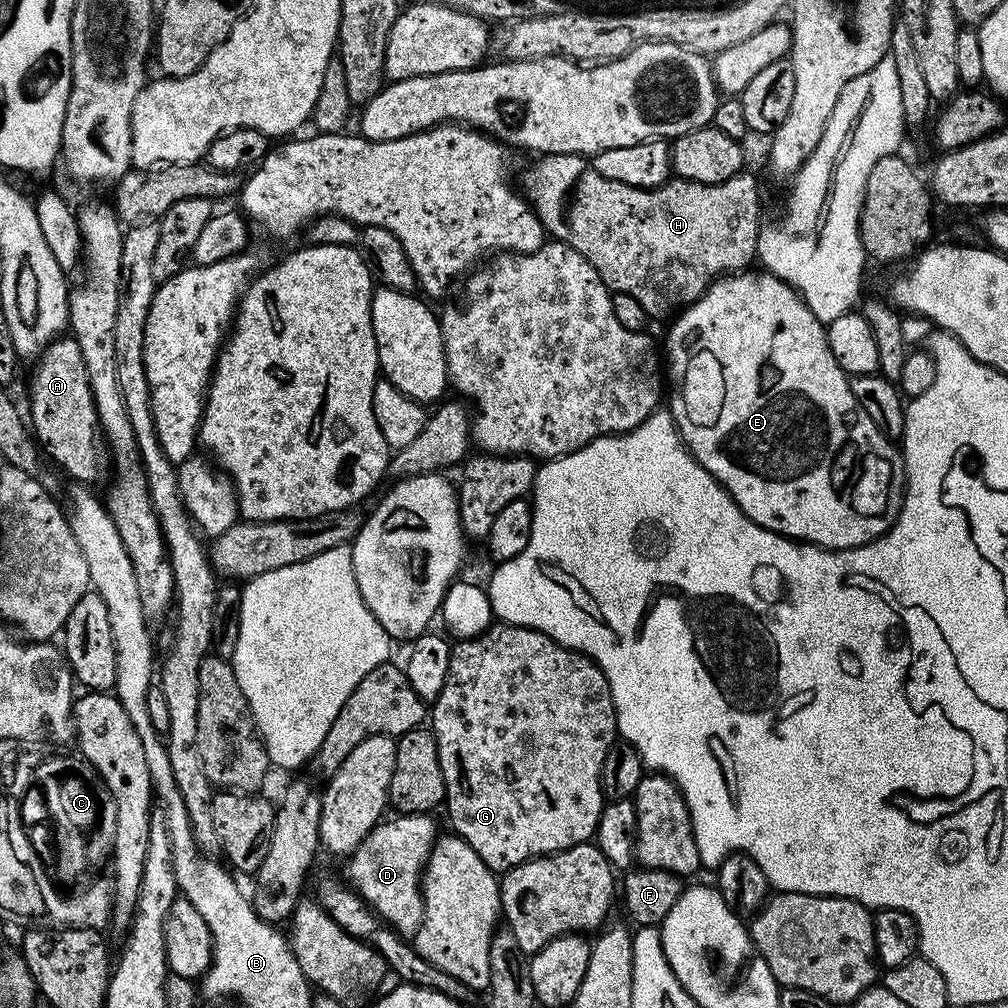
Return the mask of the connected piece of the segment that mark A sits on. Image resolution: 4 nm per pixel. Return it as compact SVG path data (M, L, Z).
M64 334L53 340L51 344L45 344L36 362L32 381L28 384L28 412L26 408L26 416L30 421L34 439L42 449L43 455L47 459L49 456L62 471L69 472L74 478L73 481L92 486L100 476L102 433L100 419L94 406L94 394L90 390L90 378L86 374L86 364L82 362L82 350L79 349L78 342L73 336Z

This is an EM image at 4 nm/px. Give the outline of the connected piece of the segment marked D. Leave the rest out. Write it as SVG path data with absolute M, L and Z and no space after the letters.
M409 812L407 814L393 815L393 820L389 818L381 819L370 834L351 852L347 857L344 872L347 883L353 888L364 901L372 907L373 912L380 917L383 923L389 928L395 928L399 936L405 938L415 937L416 931L422 926L424 917L424 894L422 891L422 873L428 855L432 852L432 846L437 839L436 824L431 819L431 815L422 812Z

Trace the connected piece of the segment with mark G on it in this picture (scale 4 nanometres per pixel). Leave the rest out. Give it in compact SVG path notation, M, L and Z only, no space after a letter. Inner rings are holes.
M503 622L493 623L480 636L460 638L452 644L446 686L442 686L442 694L438 694L431 705L430 727L436 735L438 762L442 766L444 779L444 799L446 809L448 808L448 820L452 823L451 831L467 842L474 854L478 854L478 858L486 862L490 871L503 874L522 862L534 860L538 856L553 856L555 852L561 852L575 844L589 843L595 837L598 818L606 803L604 790L600 786L602 766L606 762L606 754L617 743L618 733L610 682L606 682L606 674L602 674L602 670L590 656L583 656L572 648L564 648L554 642L554 638L533 628Z

